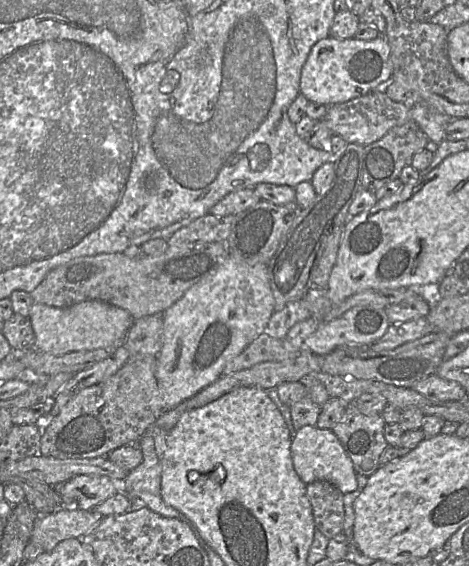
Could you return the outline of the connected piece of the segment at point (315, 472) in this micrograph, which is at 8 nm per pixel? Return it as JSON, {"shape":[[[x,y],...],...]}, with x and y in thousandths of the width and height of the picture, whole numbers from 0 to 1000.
{"shape":[[[646,753],[631,760],[623,772],[620,804],[627,829],[650,857],[693,850],[710,855],[731,873],[761,864],[761,836],[753,818],[708,760],[676,753]]]}

